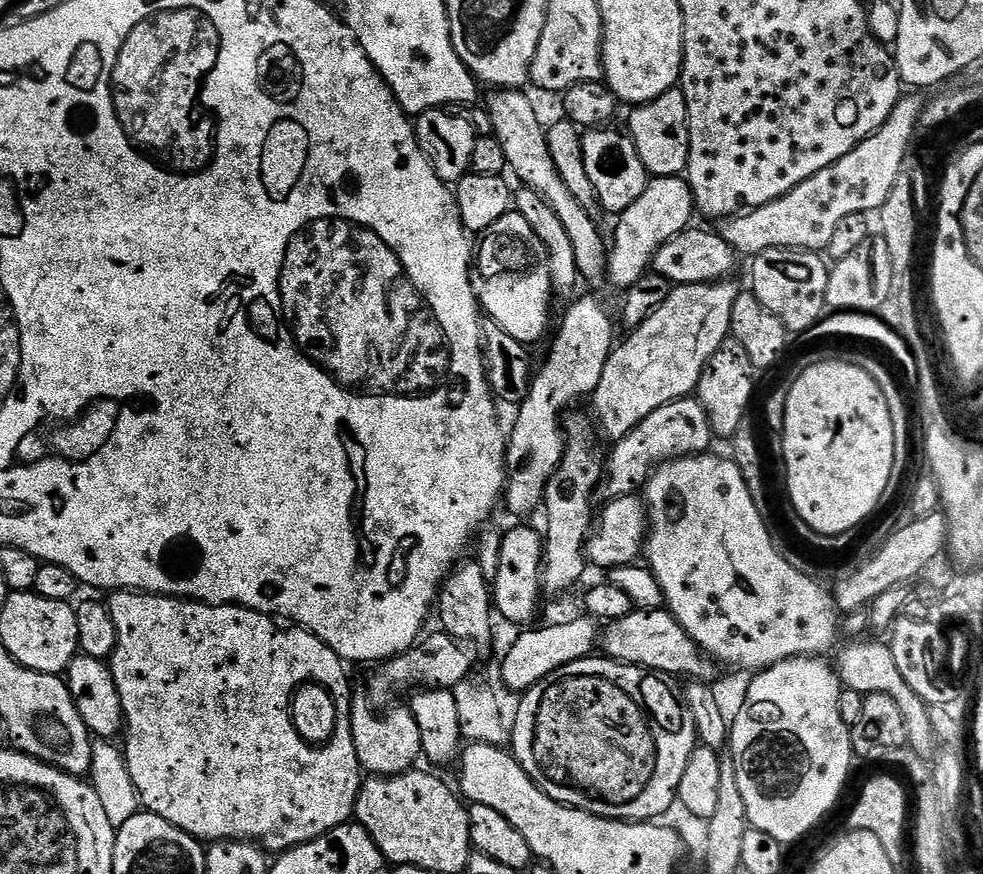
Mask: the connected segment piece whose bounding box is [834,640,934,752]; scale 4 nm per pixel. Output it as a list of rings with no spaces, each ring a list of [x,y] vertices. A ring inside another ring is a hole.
[[[868,640],[865,644],[848,644],[840,652],[840,657],[834,660],[834,667],[842,674],[842,684],[845,689],[853,688],[859,694],[886,694],[898,702],[898,710],[902,710],[902,718],[906,718],[906,730],[911,751],[928,752],[932,748],[934,731],[930,724],[929,705],[906,684],[894,662],[887,643],[875,644]]]

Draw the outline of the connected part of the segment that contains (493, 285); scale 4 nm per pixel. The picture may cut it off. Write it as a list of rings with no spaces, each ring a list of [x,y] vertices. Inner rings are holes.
[[[513,210],[498,218],[494,226],[483,233],[474,260],[474,276],[477,301],[487,319],[501,327],[520,344],[532,346],[548,332],[552,320],[552,275],[548,272],[546,246],[530,230],[530,222]]]

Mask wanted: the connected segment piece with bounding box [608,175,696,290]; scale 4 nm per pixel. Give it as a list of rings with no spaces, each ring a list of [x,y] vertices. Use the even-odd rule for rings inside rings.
[[[683,175],[651,177],[638,202],[619,213],[616,233],[610,236],[608,280],[616,283],[621,290],[638,283],[650,272],[649,265],[661,246],[670,242],[670,238],[688,231],[695,212],[696,200],[692,196],[692,187]]]

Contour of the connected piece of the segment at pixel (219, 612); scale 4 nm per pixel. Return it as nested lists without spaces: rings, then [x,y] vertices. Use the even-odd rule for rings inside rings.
[[[116,590],[111,593],[110,598],[107,597],[106,603],[110,614],[114,618],[114,626],[118,630],[118,642],[116,648],[112,651],[110,657],[110,667],[114,674],[114,682],[118,686],[118,694],[122,698],[122,708],[124,710],[124,722],[126,725],[126,733],[128,732],[128,745],[123,745],[124,760],[128,763],[130,770],[130,778],[134,778],[134,786],[140,795],[141,805],[147,811],[158,814],[162,818],[166,818],[166,822],[170,822],[174,826],[181,828],[186,834],[195,836],[201,842],[223,842],[225,840],[242,840],[245,842],[259,842],[269,853],[279,854],[286,852],[290,848],[296,848],[300,844],[305,844],[311,840],[317,840],[320,836],[326,835],[330,830],[334,830],[340,824],[347,824],[353,819],[356,811],[356,799],[360,793],[360,785],[362,783],[362,769],[360,759],[354,750],[354,738],[352,737],[352,727],[350,726],[350,718],[352,717],[352,702],[354,693],[352,693],[352,684],[348,681],[348,672],[345,661],[340,659],[338,654],[334,654],[334,650],[330,650],[330,646],[326,646],[326,642],[322,642],[312,632],[307,632],[299,626],[284,626],[288,628],[279,628],[277,621],[269,616],[266,612],[256,612],[252,608],[241,608],[235,604],[201,604],[199,600],[186,600],[175,596],[158,596],[147,592],[130,592],[127,590]],[[303,684],[321,684],[323,688],[327,688],[329,694],[336,700],[336,709],[338,710],[338,722],[336,723],[336,735],[331,741],[323,746],[313,746],[308,744],[302,738],[302,734],[298,734],[298,730],[292,721],[291,706],[292,698],[296,695],[296,690]]]

